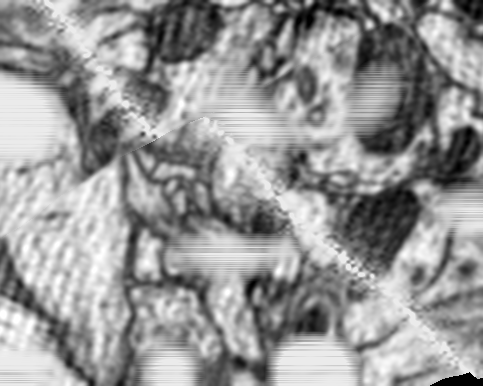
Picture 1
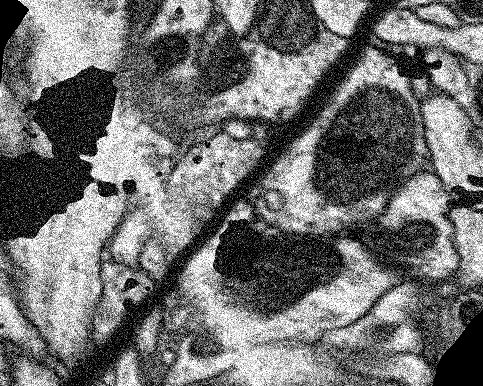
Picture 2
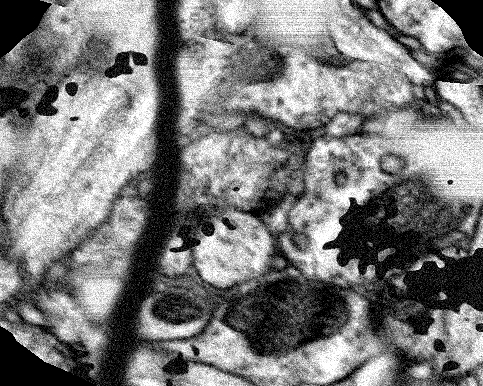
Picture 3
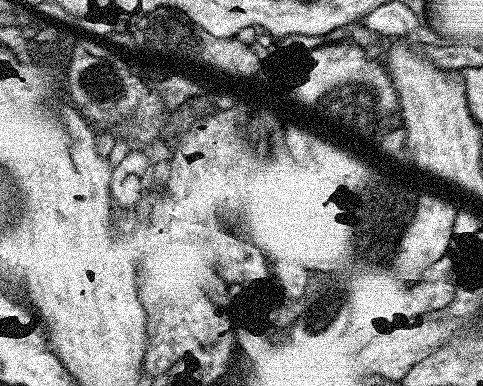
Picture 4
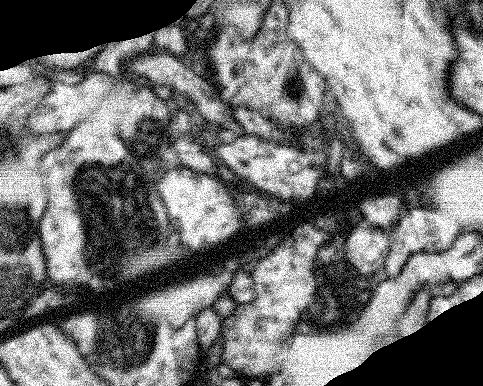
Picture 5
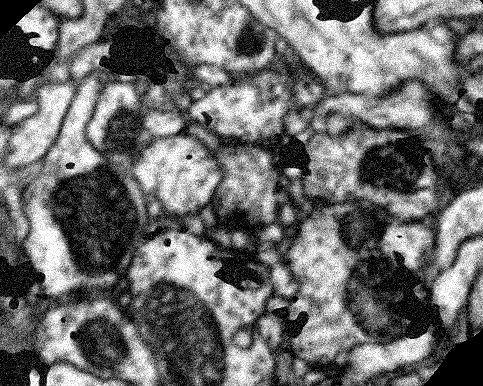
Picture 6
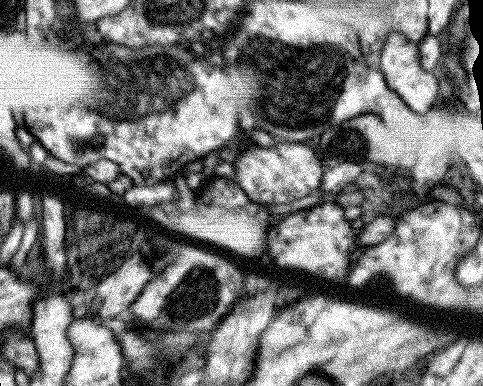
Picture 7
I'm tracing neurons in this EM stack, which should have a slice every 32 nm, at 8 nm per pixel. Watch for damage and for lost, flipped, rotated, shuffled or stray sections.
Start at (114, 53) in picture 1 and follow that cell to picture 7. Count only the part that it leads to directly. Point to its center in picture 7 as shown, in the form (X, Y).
(117, 292)

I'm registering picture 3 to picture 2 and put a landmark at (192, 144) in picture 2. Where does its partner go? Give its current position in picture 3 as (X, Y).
(211, 128)

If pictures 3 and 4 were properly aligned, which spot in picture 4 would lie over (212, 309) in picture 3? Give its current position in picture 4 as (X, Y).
(346, 289)

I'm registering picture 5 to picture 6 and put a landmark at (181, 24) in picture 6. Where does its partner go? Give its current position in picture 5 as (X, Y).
(225, 55)

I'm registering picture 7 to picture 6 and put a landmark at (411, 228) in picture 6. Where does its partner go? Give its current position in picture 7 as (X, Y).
(126, 298)

